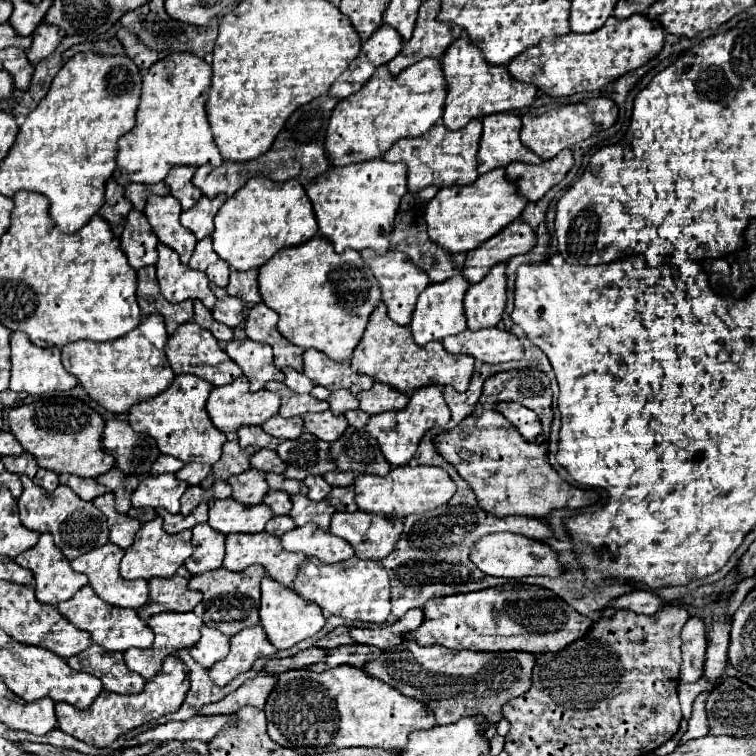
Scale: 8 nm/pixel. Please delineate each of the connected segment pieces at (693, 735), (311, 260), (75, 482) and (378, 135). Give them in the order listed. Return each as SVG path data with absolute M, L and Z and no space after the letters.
M702 691L696 699L694 699L694 709L692 709L692 717L690 717L690 725L688 731L682 735L682 743L690 741L690 739L698 739L708 735L708 719L706 719L706 695L710 691Z
M316 235L306 243L278 251L258 273L262 303L278 313L278 331L302 349L318 349L334 361L350 361L370 313L380 303L380 285L360 253L334 251L330 239Z
M64 473L64 475L60 475L60 483L70 487L84 501L92 501L106 493L106 487L102 487L96 479L86 479L86 477L78 477L78 475Z
M422 59L400 75L392 75L386 67L378 67L374 77L362 91L342 99L330 117L326 131L326 153L334 167L368 161L380 157L398 139L418 137L426 133L444 113L446 79L438 59Z

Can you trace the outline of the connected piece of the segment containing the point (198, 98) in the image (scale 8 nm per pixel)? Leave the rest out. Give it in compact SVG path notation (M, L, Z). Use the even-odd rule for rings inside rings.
M172 53L160 59L158 63L154 63L154 67L146 71L144 85L142 85L142 99L136 113L136 127L130 133L122 135L122 139L118 141L120 145L118 159L116 159L118 167L114 171L114 179L122 187L130 183L144 183L144 185L160 183L174 165L200 167L208 163L212 167L218 167L224 161L214 143L212 129L206 115L206 95L210 85L212 85L212 67L204 59L192 53Z

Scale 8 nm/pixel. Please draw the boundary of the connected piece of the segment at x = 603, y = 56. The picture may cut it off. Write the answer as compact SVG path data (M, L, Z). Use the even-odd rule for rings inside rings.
M632 15L630 19L610 17L606 25L594 33L568 33L552 41L542 41L526 53L514 57L508 65L510 75L518 81L532 83L550 97L568 97L584 91L598 91L618 77L646 65L664 47L664 29L646 15Z

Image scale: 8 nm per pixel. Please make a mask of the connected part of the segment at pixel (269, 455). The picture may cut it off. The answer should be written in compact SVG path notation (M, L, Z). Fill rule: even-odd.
M258 449L252 455L250 465L256 469L262 469L262 471L272 471L272 473L284 473L286 471L286 463L272 449Z

